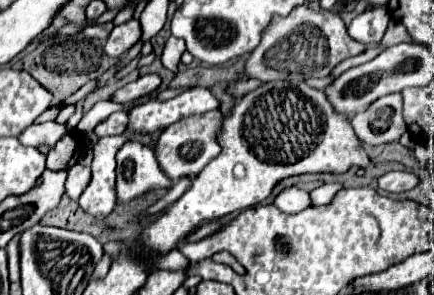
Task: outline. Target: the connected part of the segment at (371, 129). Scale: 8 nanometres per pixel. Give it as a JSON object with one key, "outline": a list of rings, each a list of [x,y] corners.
{"outline":[[[390,94],[374,100],[366,110],[352,118],[352,126],[358,138],[368,146],[398,142],[406,132],[402,120],[402,96]]]}

